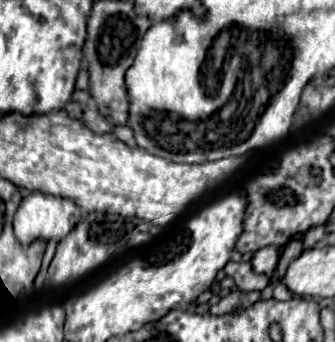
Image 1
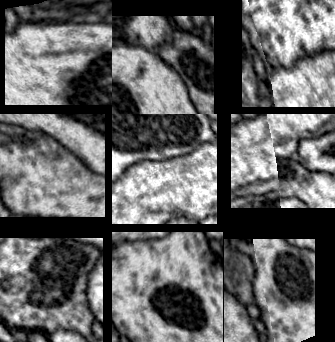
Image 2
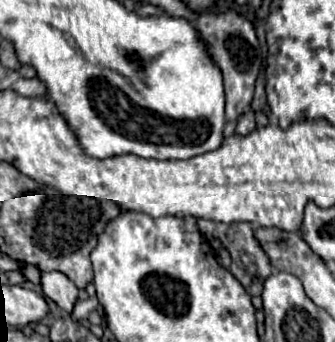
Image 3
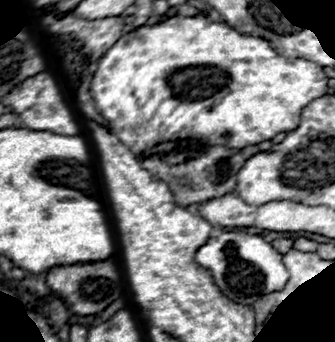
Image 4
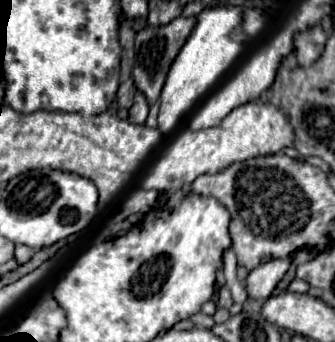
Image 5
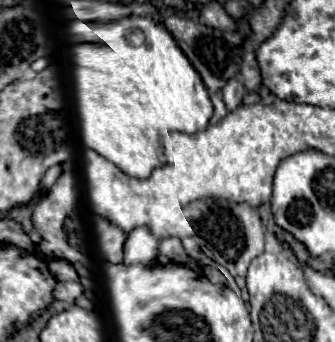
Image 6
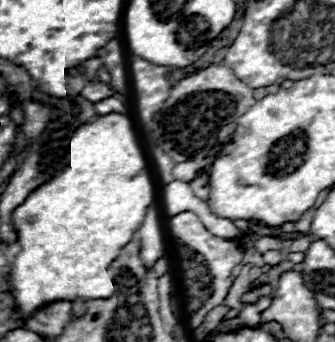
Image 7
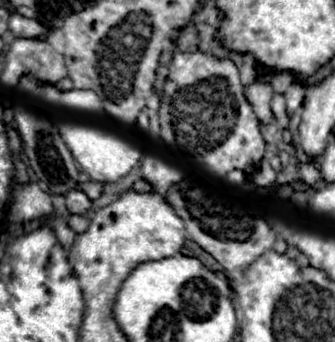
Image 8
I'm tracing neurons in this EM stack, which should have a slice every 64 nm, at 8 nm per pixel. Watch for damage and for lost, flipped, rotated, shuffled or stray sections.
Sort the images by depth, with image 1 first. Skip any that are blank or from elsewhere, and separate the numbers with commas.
1, 2, 3, 4, 5, 6, 7, 8

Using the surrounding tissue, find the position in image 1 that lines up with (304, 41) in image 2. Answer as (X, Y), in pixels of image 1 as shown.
(29, 90)

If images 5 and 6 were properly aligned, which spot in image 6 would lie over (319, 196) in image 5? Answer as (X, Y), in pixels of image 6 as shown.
(54, 213)

